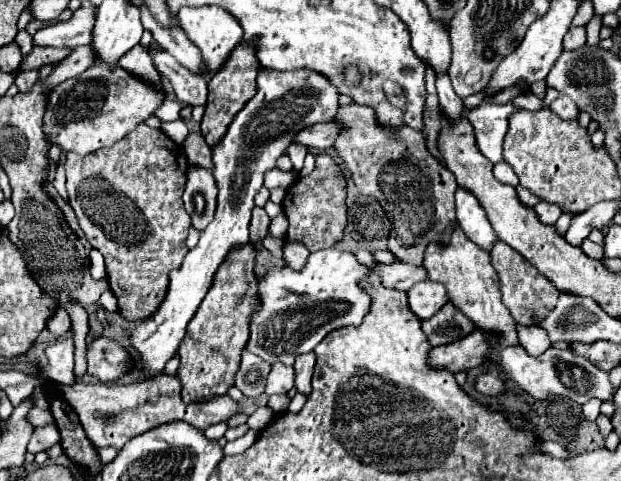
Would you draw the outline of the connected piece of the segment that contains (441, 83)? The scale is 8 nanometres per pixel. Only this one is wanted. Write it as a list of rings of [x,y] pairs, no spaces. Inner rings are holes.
[[[437,75],[437,93],[439,93],[439,101],[441,101],[441,113],[451,121],[461,119],[463,117],[463,101],[453,91],[449,75]]]

